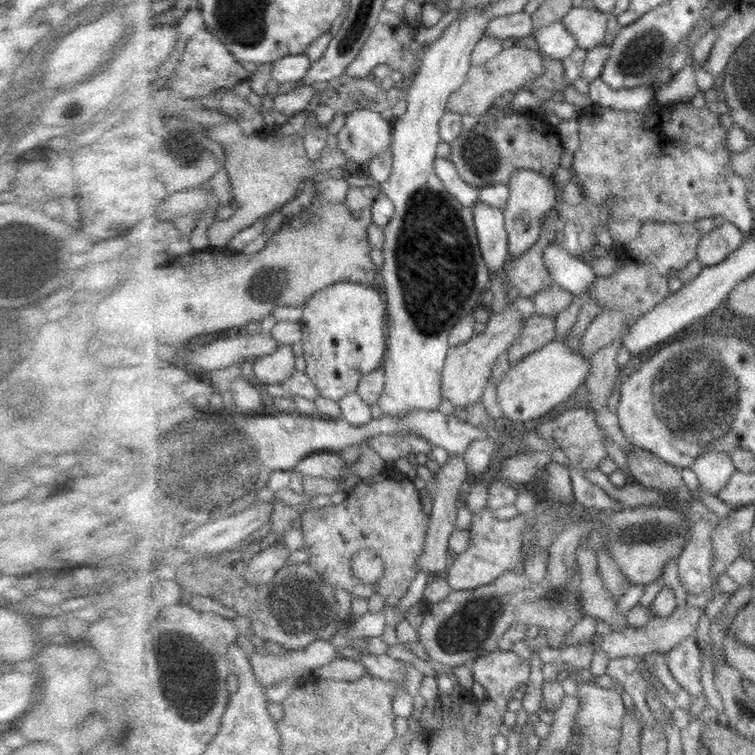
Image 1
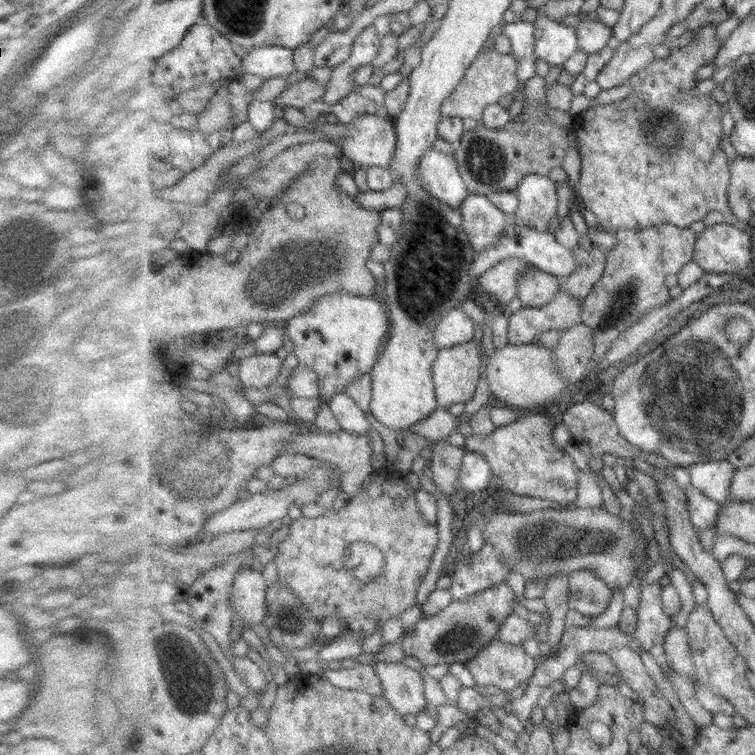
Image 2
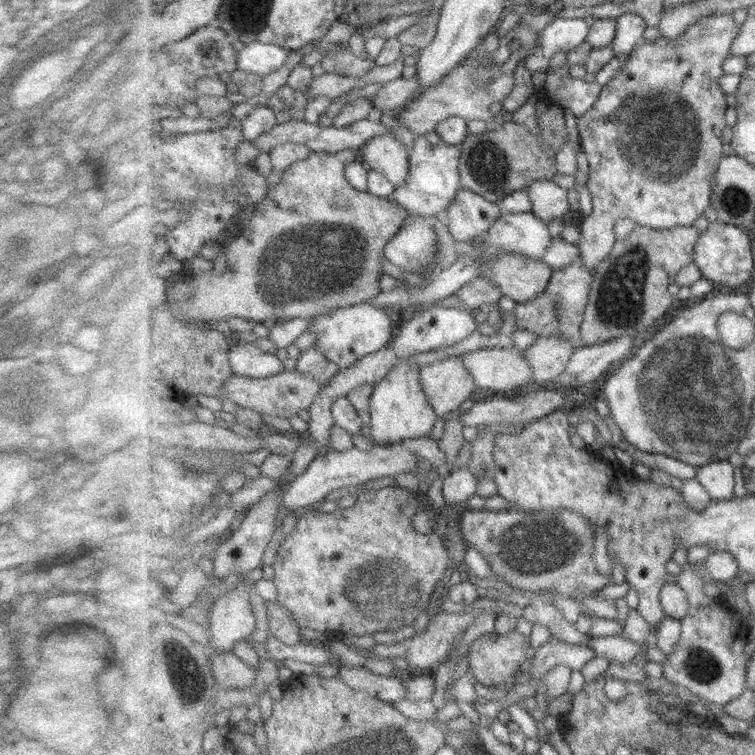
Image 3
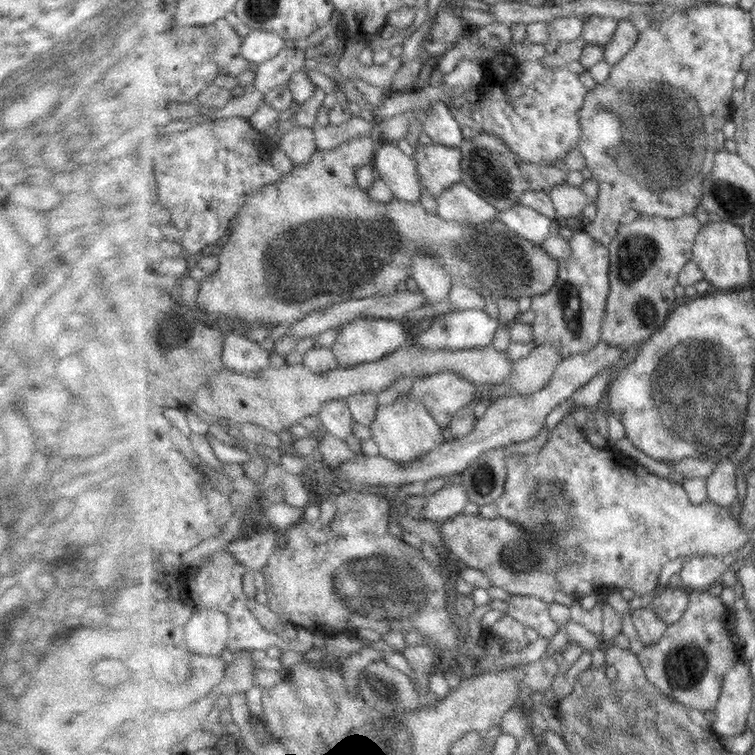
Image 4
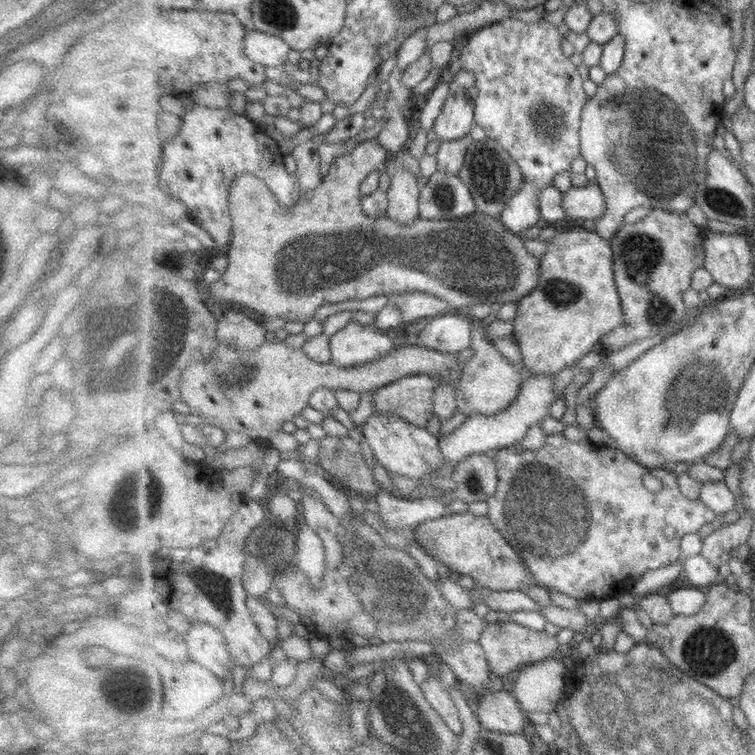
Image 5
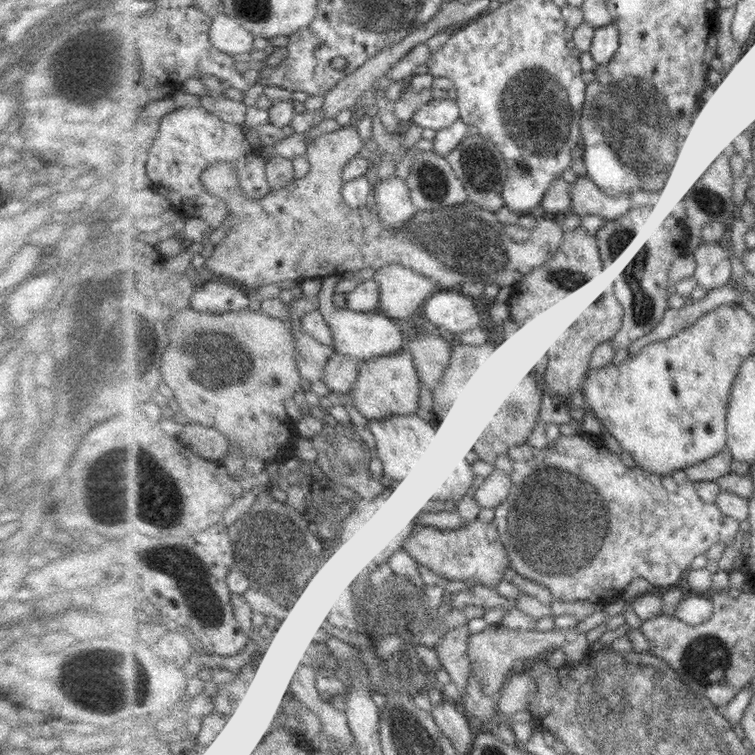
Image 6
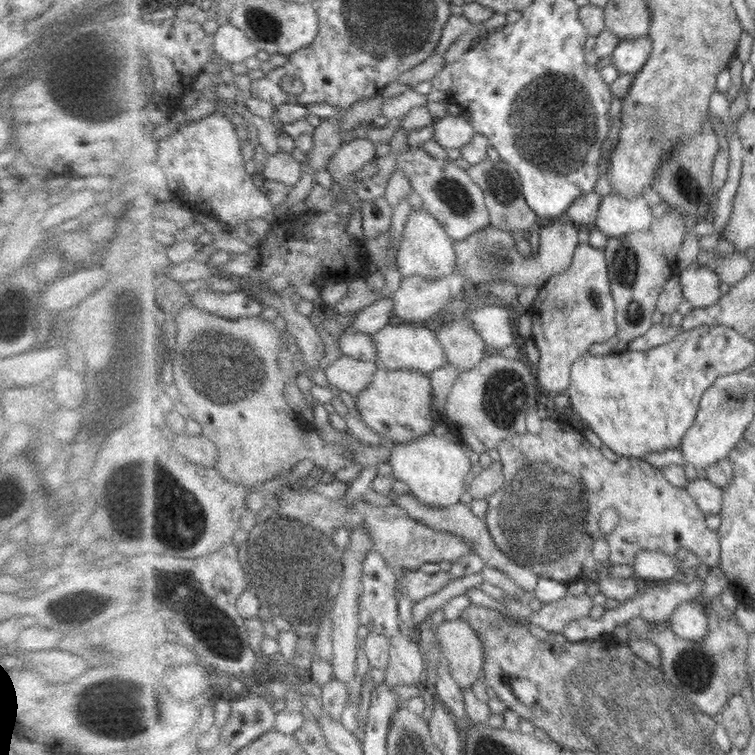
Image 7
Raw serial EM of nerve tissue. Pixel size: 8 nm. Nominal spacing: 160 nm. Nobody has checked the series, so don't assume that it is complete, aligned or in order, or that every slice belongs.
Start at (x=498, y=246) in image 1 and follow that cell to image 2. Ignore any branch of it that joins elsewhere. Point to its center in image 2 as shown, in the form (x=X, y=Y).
(x=483, y=223)

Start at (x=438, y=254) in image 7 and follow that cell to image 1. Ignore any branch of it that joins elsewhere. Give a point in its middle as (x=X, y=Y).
(x=366, y=134)

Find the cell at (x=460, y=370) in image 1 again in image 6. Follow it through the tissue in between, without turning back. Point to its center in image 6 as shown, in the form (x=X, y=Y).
(x=388, y=386)

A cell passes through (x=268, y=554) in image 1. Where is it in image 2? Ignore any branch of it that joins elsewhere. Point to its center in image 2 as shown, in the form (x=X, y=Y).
(x=250, y=596)

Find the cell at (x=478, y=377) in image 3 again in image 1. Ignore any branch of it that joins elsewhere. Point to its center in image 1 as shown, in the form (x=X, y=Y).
(x=529, y=390)

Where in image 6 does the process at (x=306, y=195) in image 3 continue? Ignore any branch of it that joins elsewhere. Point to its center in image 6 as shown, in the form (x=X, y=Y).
(x=303, y=231)

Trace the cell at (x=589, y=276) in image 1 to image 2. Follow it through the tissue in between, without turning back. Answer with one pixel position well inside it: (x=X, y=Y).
(x=542, y=250)

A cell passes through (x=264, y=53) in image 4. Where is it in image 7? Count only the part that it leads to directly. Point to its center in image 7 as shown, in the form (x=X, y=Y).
(x=232, y=45)

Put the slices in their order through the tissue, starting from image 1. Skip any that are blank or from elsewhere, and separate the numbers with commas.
1, 2, 3, 4, 5, 6, 7

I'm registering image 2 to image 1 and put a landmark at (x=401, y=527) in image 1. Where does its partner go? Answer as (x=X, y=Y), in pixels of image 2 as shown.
(x=400, y=522)

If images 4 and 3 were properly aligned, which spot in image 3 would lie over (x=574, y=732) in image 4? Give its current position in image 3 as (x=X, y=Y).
(x=579, y=729)

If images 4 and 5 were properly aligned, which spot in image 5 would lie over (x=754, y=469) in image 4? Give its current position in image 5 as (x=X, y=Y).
(x=748, y=474)

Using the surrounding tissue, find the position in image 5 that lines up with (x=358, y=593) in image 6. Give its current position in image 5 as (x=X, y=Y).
(x=345, y=585)

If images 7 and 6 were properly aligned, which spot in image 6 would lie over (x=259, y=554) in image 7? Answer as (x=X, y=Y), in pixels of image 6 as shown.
(x=245, y=542)

